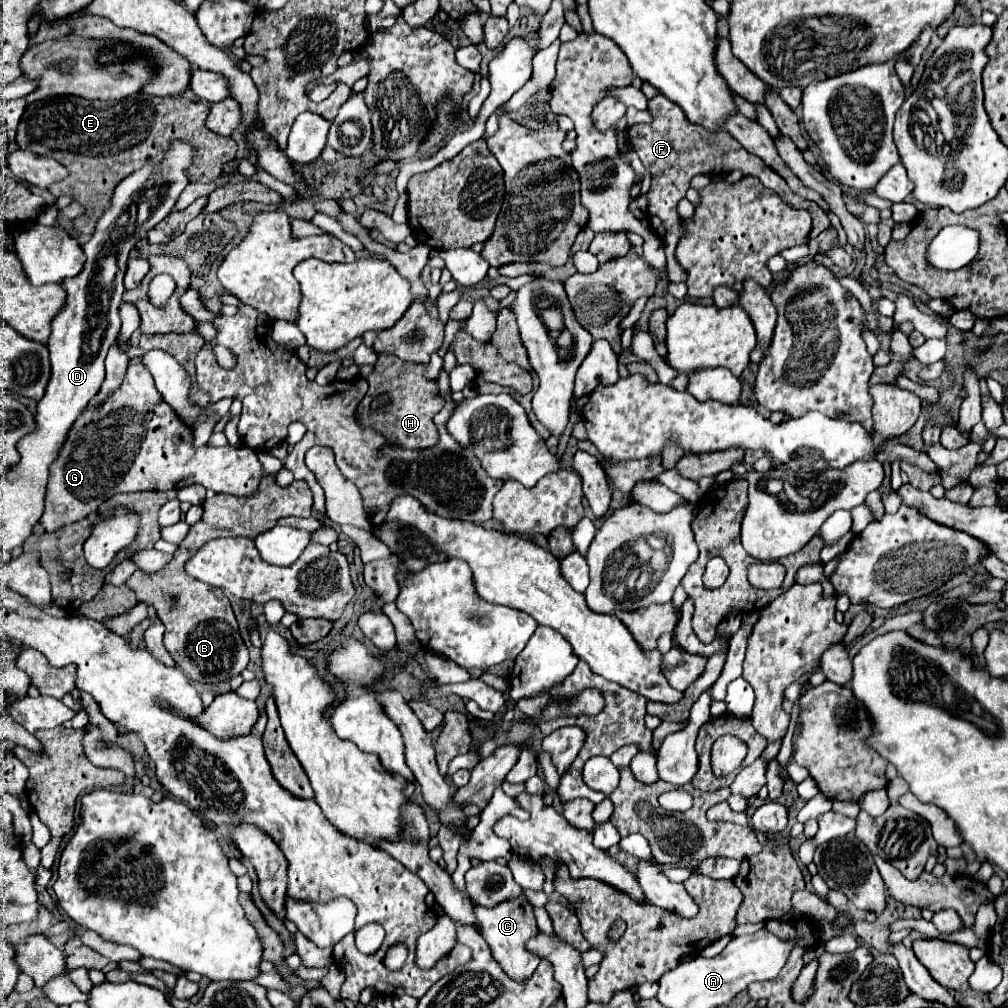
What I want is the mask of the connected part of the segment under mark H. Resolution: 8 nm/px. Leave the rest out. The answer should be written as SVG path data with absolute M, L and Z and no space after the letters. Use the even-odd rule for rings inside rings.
M378 355L378 361L374 365L374 373L368 377L370 389L366 397L358 403L358 411L354 413L358 425L370 427L378 431L388 445L396 445L398 449L430 449L438 443L438 429L432 421L432 417L444 407L444 399L440 397L440 389L436 381L430 381L424 377L428 365L420 363L406 363L400 361L394 355ZM376 393L388 393L392 405L388 411L372 411L370 403L376 397Z

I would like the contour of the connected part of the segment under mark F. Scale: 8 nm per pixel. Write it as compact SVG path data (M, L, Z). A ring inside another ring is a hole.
M658 93L656 97L652 97L648 101L648 113L652 115L652 123L640 123L640 125L632 125L628 129L628 137L630 143L634 145L642 165L648 169L652 181L650 181L650 189L648 189L648 219L652 229L656 231L656 235L660 237L664 249L666 249L666 271L668 271L668 279L672 283L680 283L686 281L686 271L678 265L676 257L674 257L674 249L680 237L680 229L678 229L678 221L680 215L676 211L678 201L686 195L686 191L690 188L690 179L698 173L708 173L708 175L724 175L728 171L740 169L744 175L754 175L758 177L766 187L770 187L774 193L780 195L782 201L786 201L790 207L800 207L806 209L812 215L812 233L810 237L820 235L824 229L830 227L830 221L826 217L826 213L808 199L798 197L796 193L790 191L790 187L786 185L786 181L774 173L774 169L770 169L768 165L762 163L760 157L748 153L744 147L740 147L736 143L736 139L724 131L722 127L718 131L708 131L702 125L694 125L690 121L686 121L686 115L682 113L682 109L670 101L668 97L664 97L662 93ZM718 149L718 151L716 151Z

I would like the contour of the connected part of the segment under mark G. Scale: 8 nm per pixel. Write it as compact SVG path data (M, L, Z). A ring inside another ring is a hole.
M130 359L130 365L128 365L128 373L126 373L126 379L124 383L106 399L102 401L102 405L98 405L98 409L88 409L84 411L76 421L74 425L70 427L68 435L66 435L66 441L60 449L60 453L56 455L56 459L52 461L50 465L50 477L48 477L48 487L46 487L46 503L44 503L44 513L42 513L42 519L40 523L44 525L44 529L48 533L64 527L64 525L70 525L70 523L76 523L80 519L84 519L88 513L96 511L100 503L104 503L106 499L114 497L116 493L134 493L134 491L168 491L168 489L180 489L180 487L186 487L186 485L192 485L192 483L200 483L204 485L206 489L212 489L214 493L230 493L230 495L238 495L238 497L248 497L246 489L256 489L258 483L262 479L262 463L258 461L258 455L254 451L246 451L246 447L210 447L210 445L204 445L200 449L194 449L192 447L192 431L186 429L186 425L182 425L178 421L178 415L176 411L166 403L162 401L162 395L158 393L158 389L154 387L154 379L150 375L150 371L138 361L138 359Z

